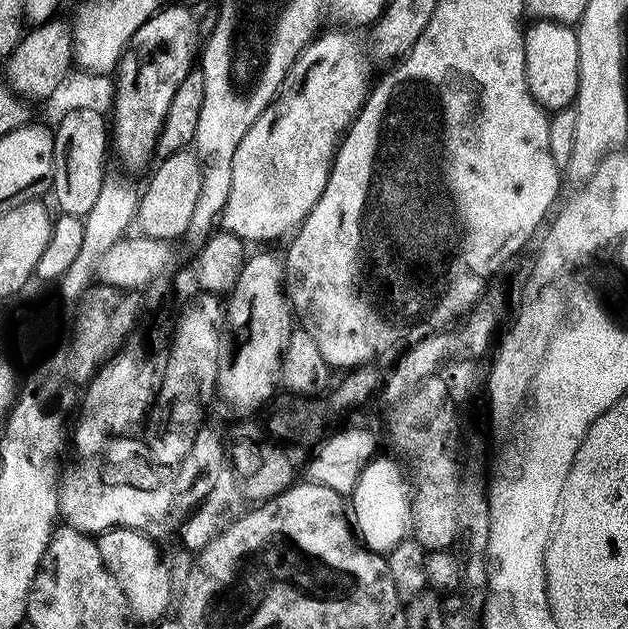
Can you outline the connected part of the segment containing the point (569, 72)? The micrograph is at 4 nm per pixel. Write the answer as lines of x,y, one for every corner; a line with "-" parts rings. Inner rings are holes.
536,21
524,32
526,85
534,101
545,112
555,113
571,108
578,93
578,37
576,27
567,23

